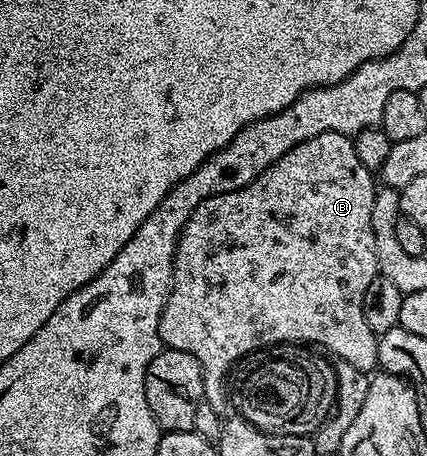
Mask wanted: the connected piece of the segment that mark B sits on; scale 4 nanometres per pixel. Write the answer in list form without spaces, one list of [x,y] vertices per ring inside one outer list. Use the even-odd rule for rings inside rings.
[[[325,133],[316,135],[316,139],[308,139],[292,147],[288,155],[276,159],[276,163],[272,163],[272,167],[268,167],[252,183],[248,183],[248,187],[240,187],[240,191],[228,191],[224,195],[204,199],[198,204],[196,211],[192,211],[188,223],[178,236],[178,246],[174,252],[174,279],[170,293],[166,297],[166,306],[162,309],[158,336],[161,337],[165,348],[188,351],[188,355],[192,355],[192,359],[200,363],[204,375],[204,397],[210,402],[212,411],[216,411],[216,415],[220,415],[223,419],[235,416],[235,406],[228,396],[228,374],[235,368],[236,363],[247,353],[272,345],[283,343],[305,343],[310,347],[323,345],[327,349],[325,350],[327,354],[344,359],[352,363],[352,367],[365,373],[370,373],[378,365],[378,337],[372,331],[372,327],[368,327],[362,310],[364,291],[368,291],[368,283],[372,283],[372,279],[379,276],[376,239],[372,235],[372,203],[375,192],[375,174],[360,163],[355,142],[345,133]]]

